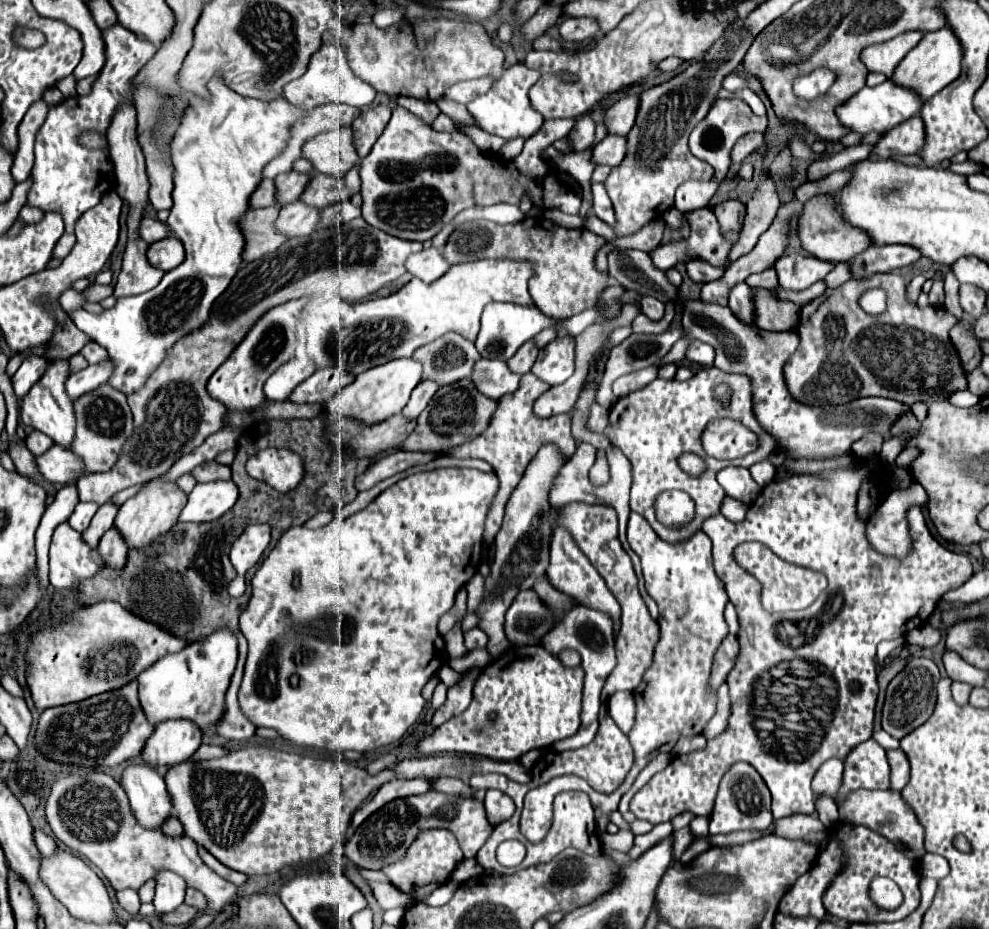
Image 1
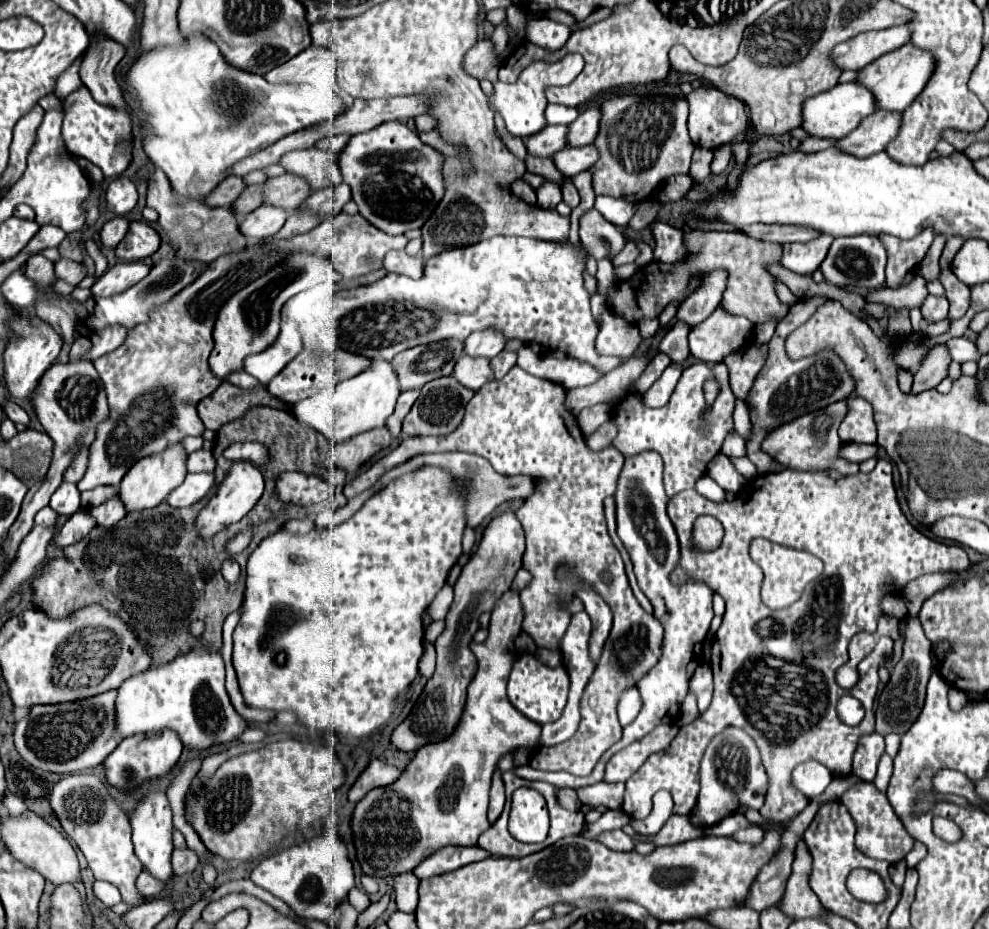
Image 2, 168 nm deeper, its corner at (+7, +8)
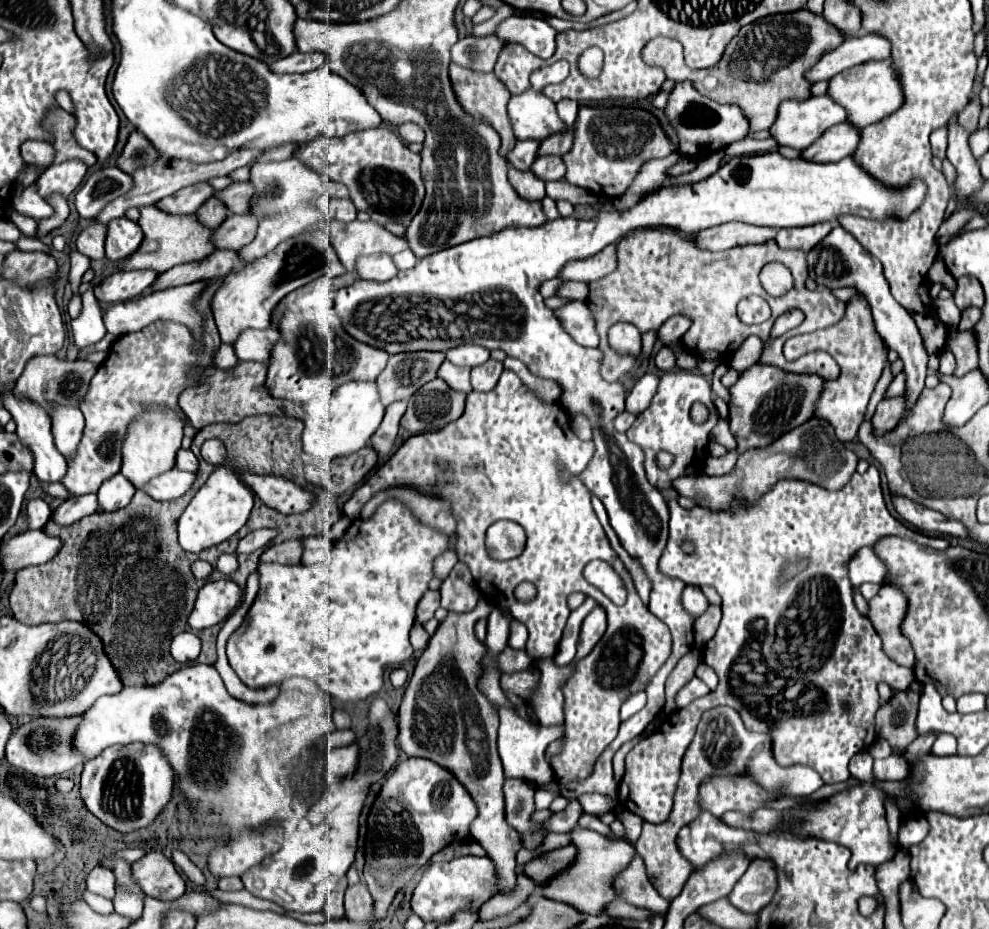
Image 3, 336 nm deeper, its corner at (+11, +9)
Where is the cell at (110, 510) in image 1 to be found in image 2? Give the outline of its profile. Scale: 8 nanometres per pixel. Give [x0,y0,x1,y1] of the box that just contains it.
[53,511,95,549]

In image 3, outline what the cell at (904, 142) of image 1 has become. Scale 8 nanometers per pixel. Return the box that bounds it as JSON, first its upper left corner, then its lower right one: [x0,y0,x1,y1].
[803,122,859,162]

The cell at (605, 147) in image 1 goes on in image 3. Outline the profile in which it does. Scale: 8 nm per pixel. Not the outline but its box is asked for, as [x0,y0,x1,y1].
[531,156,567,182]

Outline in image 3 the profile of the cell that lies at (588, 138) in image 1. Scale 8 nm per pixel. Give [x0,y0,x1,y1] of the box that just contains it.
[507,140,539,170]

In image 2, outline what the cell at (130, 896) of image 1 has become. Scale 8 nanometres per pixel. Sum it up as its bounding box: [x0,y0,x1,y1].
[93,881,121,907]

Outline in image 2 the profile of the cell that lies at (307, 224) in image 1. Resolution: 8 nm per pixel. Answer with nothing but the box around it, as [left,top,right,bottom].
[239,205,287,241]

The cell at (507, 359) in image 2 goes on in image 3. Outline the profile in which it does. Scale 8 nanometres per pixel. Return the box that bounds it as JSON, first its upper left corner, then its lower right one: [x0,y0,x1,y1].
[471,358,503,392]

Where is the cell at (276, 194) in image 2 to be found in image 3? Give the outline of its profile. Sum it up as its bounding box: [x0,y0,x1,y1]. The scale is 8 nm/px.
[215,182,255,214]

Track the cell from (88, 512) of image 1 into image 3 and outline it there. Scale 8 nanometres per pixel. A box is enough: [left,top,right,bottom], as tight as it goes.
[1,392,67,484]

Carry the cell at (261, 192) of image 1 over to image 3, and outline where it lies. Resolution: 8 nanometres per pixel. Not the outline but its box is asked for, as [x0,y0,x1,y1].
[157,184,215,214]

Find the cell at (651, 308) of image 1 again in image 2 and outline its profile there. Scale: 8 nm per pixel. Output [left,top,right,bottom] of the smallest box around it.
[637,319,659,339]

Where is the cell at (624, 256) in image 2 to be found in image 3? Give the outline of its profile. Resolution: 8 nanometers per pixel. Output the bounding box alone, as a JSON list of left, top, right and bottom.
[559,244,617,282]

